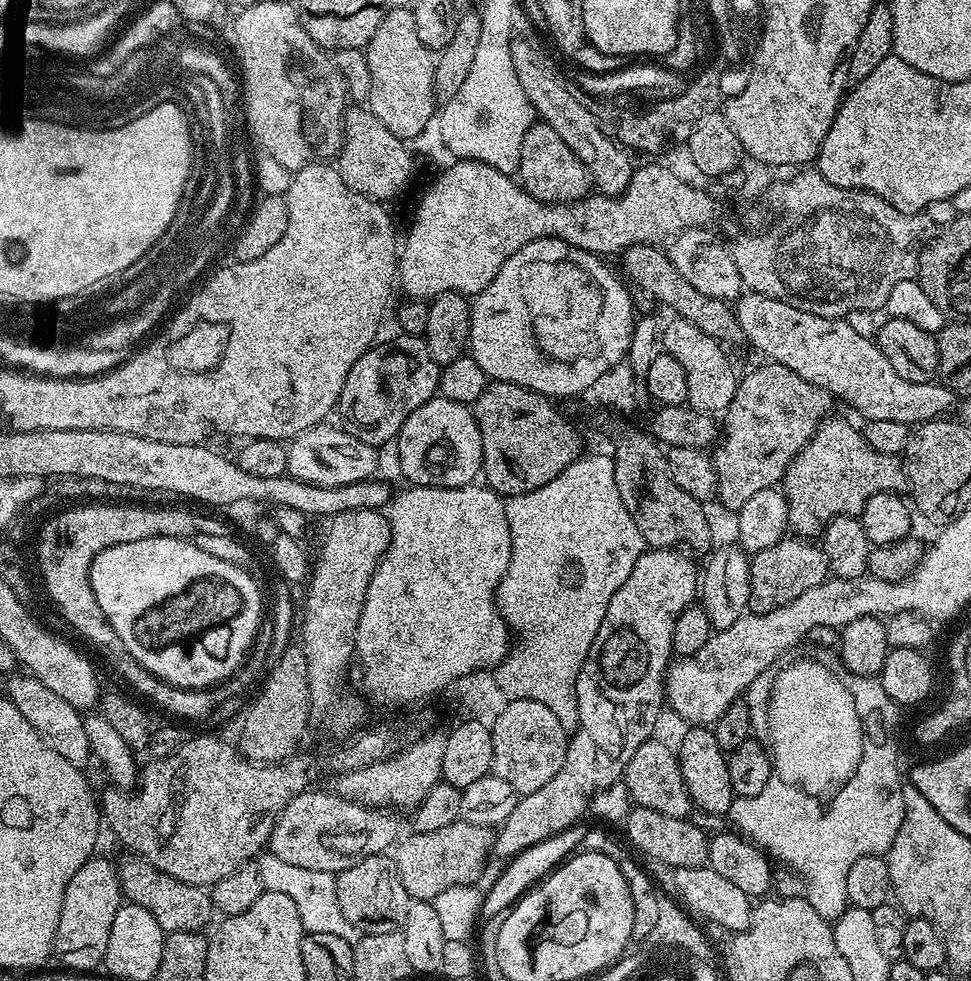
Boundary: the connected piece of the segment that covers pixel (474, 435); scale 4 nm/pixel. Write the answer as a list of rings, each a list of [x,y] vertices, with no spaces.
[[[439,394],[432,397],[406,422],[402,422],[402,430],[396,435],[394,449],[396,460],[400,463],[400,472],[408,479],[407,483],[422,488],[463,488],[464,485],[473,483],[481,475],[484,467],[482,458],[482,434],[478,430],[475,411],[469,405],[450,402]]]

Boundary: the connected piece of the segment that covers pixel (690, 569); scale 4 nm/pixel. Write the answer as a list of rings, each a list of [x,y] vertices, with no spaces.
[[[655,548],[647,549],[639,556],[638,562],[635,563],[630,577],[626,578],[626,582],[622,582],[622,586],[618,586],[618,590],[614,590],[614,598],[610,598],[610,606],[606,606],[606,618],[602,618],[602,626],[598,626],[598,634],[594,634],[594,642],[590,646],[590,650],[586,654],[586,662],[582,662],[582,670],[576,679],[576,705],[578,706],[578,722],[574,731],[571,733],[568,741],[568,749],[565,754],[565,761],[562,762],[561,769],[554,774],[550,782],[539,787],[534,793],[526,793],[517,799],[514,811],[511,812],[510,818],[506,818],[506,822],[500,825],[494,836],[494,852],[498,857],[511,858],[517,856],[520,852],[525,852],[530,846],[534,846],[538,842],[548,840],[552,836],[556,836],[559,832],[565,832],[567,828],[573,827],[577,823],[576,820],[583,812],[589,811],[593,798],[597,792],[606,790],[614,783],[617,783],[623,777],[624,767],[630,762],[630,758],[634,754],[634,750],[638,750],[638,746],[642,746],[642,742],[653,739],[656,728],[656,719],[660,716],[660,707],[663,709],[666,704],[666,693],[664,691],[664,682],[668,665],[673,659],[672,639],[674,638],[674,622],[678,622],[678,618],[686,609],[693,607],[694,601],[698,596],[698,568],[686,556],[687,553],[679,549]]]

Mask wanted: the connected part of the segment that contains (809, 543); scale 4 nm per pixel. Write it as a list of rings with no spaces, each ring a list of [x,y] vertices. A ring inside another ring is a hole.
[[[808,538],[779,540],[774,546],[766,546],[766,550],[755,553],[751,561],[750,598],[751,607],[756,612],[769,612],[786,602],[794,602],[798,594],[814,590],[814,586],[818,586],[830,576],[827,555],[823,547]]]

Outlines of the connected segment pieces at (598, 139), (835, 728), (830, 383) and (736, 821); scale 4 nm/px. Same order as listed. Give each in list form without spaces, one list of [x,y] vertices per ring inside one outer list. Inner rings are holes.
[[[520,38],[512,41],[512,61],[514,74],[518,74],[518,82],[526,98],[532,103],[533,113],[548,124],[550,130],[555,130],[558,138],[562,138],[562,142],[566,142],[570,150],[574,150],[576,157],[586,166],[595,191],[613,197],[624,192],[634,171],[634,164],[628,161],[629,153],[609,133],[608,137],[600,129],[595,114],[579,100],[581,97],[572,88],[573,93],[564,85],[555,66],[530,41]]]
[[[813,658],[796,660],[793,664],[788,662],[783,667],[784,676],[780,676],[780,684],[776,684],[776,700],[772,700],[772,740],[776,740],[776,756],[772,761],[779,761],[780,772],[783,773],[783,776],[788,777],[788,780],[799,781],[801,784],[807,785],[807,788],[819,789],[822,786],[833,784],[833,781],[841,780],[841,777],[852,771],[856,757],[860,754],[860,732],[856,723],[856,714],[852,709],[852,702],[848,693],[844,692],[844,688],[841,688],[840,684],[837,684],[836,680],[829,676],[824,668],[817,667]]]
[[[745,291],[735,301],[734,307],[738,326],[742,326],[747,343],[752,343],[764,358],[771,363],[781,364],[794,370],[794,374],[799,374],[801,378],[806,378],[806,382],[826,390],[828,395],[837,401],[845,400],[854,411],[864,415],[865,421],[885,420],[915,426],[923,424],[926,420],[935,420],[951,413],[948,411],[952,408],[953,389],[940,382],[930,384],[906,382],[906,378],[902,378],[894,371],[894,366],[886,362],[886,354],[882,354],[875,339],[858,334],[858,330],[854,330],[854,326],[850,326],[847,319],[815,316],[806,310],[798,310],[778,298],[770,298],[750,291]]]
[[[900,744],[888,748],[888,752],[876,752],[876,756],[868,756],[868,768],[860,768],[860,776],[856,776],[856,780],[852,780],[852,784],[840,792],[840,800],[832,804],[832,812],[824,812],[824,816],[820,816],[820,812],[816,812],[816,804],[812,804],[812,800],[804,800],[800,792],[788,792],[788,788],[780,788],[780,784],[776,784],[776,788],[768,788],[768,792],[762,790],[757,796],[736,796],[727,819],[737,833],[743,834],[773,857],[776,855],[786,867],[793,868],[797,878],[804,879],[804,899],[810,902],[810,906],[814,906],[814,910],[818,910],[818,914],[822,914],[824,920],[835,922],[844,909],[849,907],[846,874],[850,866],[858,862],[858,858],[887,853],[896,837],[896,828],[902,826],[904,807],[900,780],[901,756]],[[784,808],[788,808],[788,812],[796,812],[796,816],[788,816],[788,820],[796,820],[796,824],[788,824],[788,820],[784,820]]]

